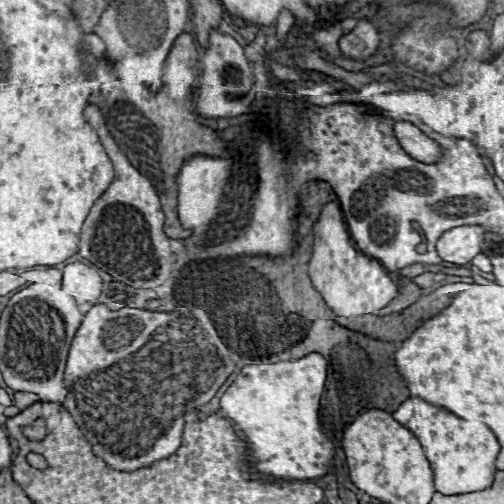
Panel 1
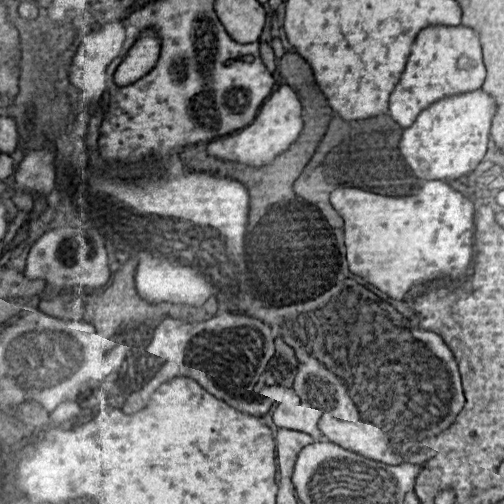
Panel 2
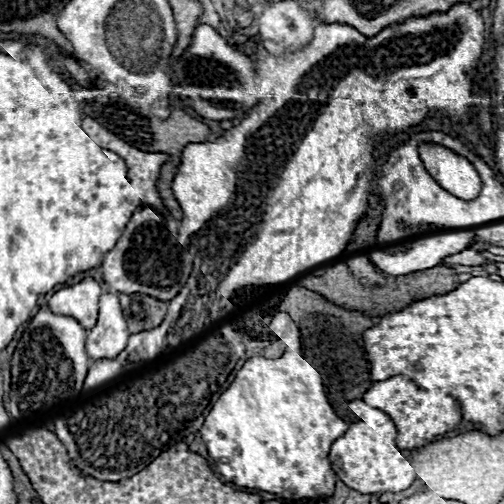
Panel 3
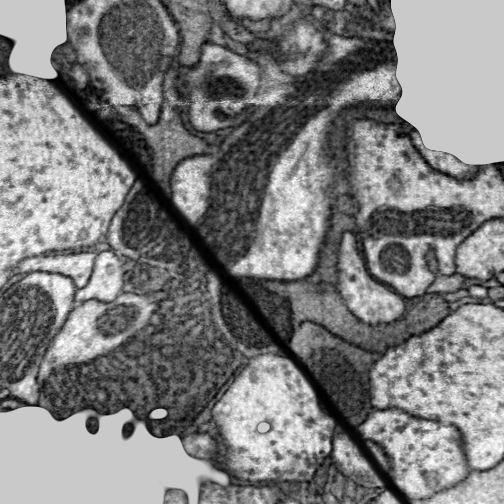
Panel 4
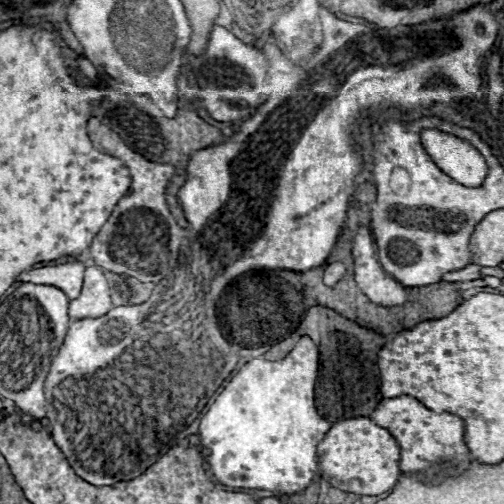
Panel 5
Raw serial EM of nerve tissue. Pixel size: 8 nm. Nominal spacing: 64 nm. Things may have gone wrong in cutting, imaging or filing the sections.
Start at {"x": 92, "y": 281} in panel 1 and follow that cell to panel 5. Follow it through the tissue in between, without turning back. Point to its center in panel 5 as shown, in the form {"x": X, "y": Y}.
{"x": 95, "y": 302}

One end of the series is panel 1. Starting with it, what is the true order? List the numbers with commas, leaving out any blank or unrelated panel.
1, 2, 4, 5, 3

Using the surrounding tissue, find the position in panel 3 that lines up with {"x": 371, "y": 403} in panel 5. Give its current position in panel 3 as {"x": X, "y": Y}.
{"x": 363, "y": 385}

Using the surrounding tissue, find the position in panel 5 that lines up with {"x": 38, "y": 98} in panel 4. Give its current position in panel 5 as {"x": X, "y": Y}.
{"x": 19, "y": 111}

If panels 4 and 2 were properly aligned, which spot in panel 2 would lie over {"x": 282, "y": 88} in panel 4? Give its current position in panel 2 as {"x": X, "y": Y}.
{"x": 66, "y": 206}

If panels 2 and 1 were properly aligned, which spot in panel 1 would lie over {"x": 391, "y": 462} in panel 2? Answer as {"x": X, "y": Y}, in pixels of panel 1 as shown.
{"x": 64, "y": 379}

